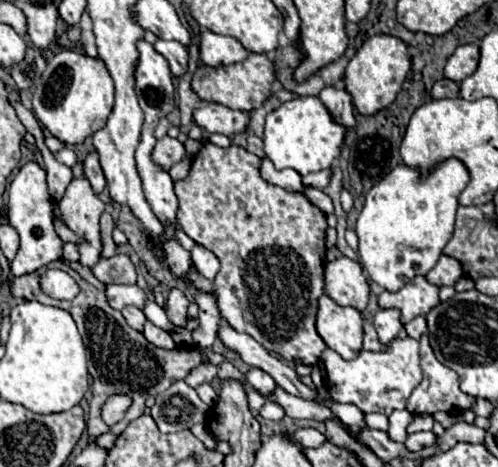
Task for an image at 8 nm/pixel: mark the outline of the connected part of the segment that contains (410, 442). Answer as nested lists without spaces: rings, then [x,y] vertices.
[[[428,430],[428,432],[414,432],[406,440],[406,448],[408,450],[422,450],[426,446],[432,446],[436,442],[436,438],[438,436],[432,430]]]

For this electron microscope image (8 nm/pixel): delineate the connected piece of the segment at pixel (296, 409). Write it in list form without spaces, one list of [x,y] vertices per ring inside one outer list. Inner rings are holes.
[[[276,388],[276,392],[268,398],[272,402],[278,402],[288,416],[292,418],[314,418],[314,420],[326,420],[326,418],[334,418],[332,412],[328,412],[328,408],[324,408],[322,404],[316,402],[308,402],[300,396],[292,396],[288,392],[284,392],[282,388]]]

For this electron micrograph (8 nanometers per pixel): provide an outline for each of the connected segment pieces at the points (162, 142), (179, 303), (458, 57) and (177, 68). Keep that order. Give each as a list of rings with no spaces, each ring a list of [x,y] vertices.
[[[170,136],[160,138],[160,140],[156,142],[154,152],[152,152],[152,158],[154,158],[164,170],[168,170],[172,164],[180,162],[184,156],[186,156],[186,150],[184,150],[182,142],[176,140],[176,138],[170,138]]]
[[[172,288],[170,290],[170,294],[168,294],[168,310],[166,310],[166,314],[168,314],[168,318],[170,318],[170,322],[174,322],[176,326],[184,326],[186,324],[186,310],[188,310],[188,300],[186,300],[186,296],[184,296],[184,292],[182,290],[178,290],[178,288]]]
[[[476,44],[458,46],[456,52],[446,62],[446,68],[444,68],[446,78],[454,82],[462,82],[466,76],[474,74],[478,66],[478,58],[480,58],[480,50]]]
[[[158,40],[154,48],[168,60],[172,76],[180,78],[188,70],[188,50],[180,42],[168,42],[168,40]]]

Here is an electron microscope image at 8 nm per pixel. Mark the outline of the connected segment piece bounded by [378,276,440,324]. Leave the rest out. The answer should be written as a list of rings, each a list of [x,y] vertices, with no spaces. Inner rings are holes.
[[[416,276],[398,292],[384,290],[378,296],[380,308],[398,308],[402,312],[402,324],[408,324],[416,316],[426,316],[434,306],[440,304],[440,288],[430,284],[424,276]]]

